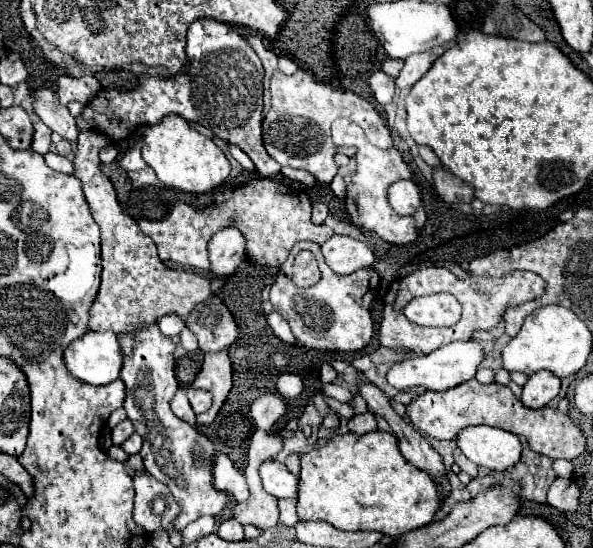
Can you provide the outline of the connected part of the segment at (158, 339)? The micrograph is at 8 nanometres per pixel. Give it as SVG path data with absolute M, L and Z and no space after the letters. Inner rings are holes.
M158 325L136 329L118 339L122 349L120 379L126 383L124 409L134 423L134 429L144 439L140 457L144 459L146 471L160 483L166 483L174 501L180 505L181 511L173 523L174 530L182 531L203 515L215 517L224 509L226 495L216 491L213 485L214 445L208 437L200 435L192 425L180 421L170 411L170 397L180 385L174 375L176 345L160 333Z

